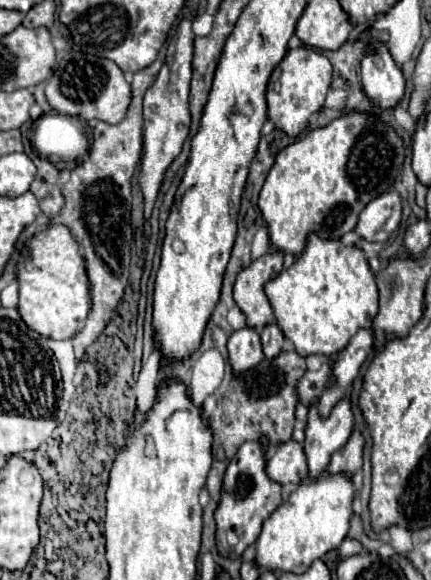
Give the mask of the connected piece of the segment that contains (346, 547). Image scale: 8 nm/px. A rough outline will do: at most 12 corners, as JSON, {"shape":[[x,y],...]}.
{"shape":[[346,538],[338,546],[340,558],[362,552],[362,544]]}

